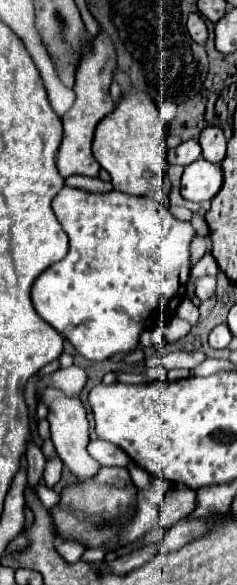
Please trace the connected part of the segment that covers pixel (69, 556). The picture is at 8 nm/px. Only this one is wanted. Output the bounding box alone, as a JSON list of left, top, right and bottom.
[57,540,85,562]

